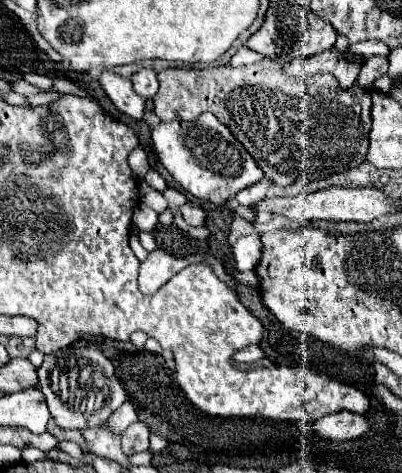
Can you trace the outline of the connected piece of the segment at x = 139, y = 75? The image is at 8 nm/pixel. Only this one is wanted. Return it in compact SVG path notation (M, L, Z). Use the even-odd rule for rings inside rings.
M140 69L132 75L134 91L146 99L152 99L158 93L158 77L152 69Z

